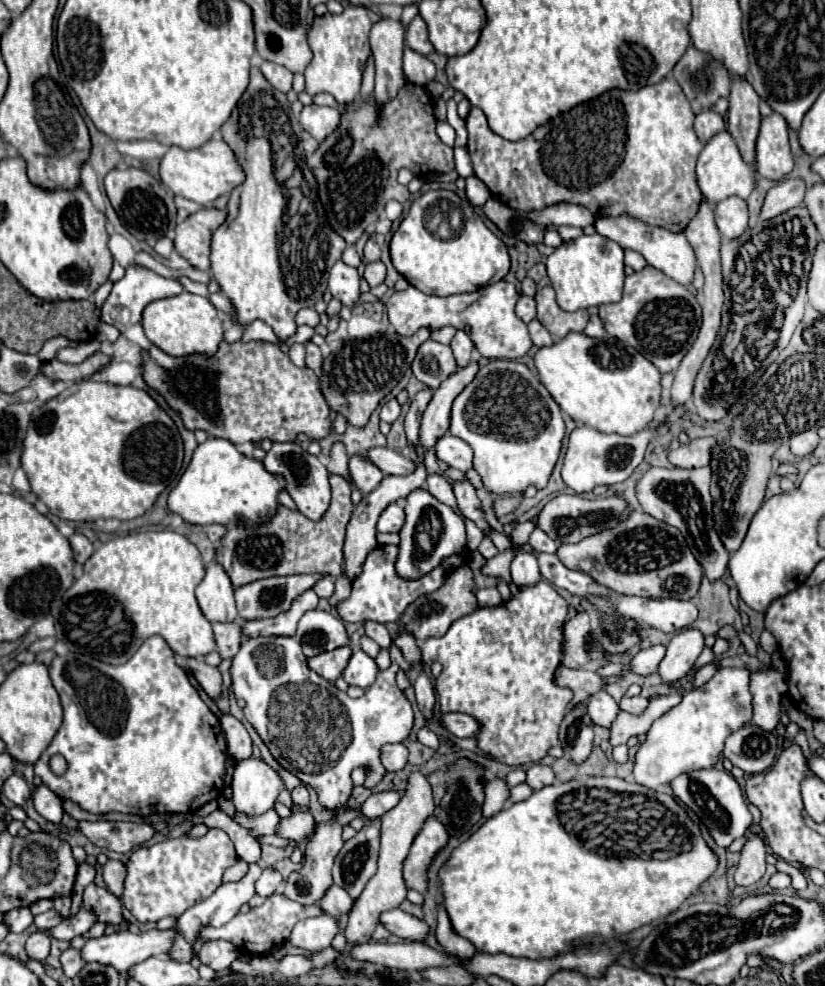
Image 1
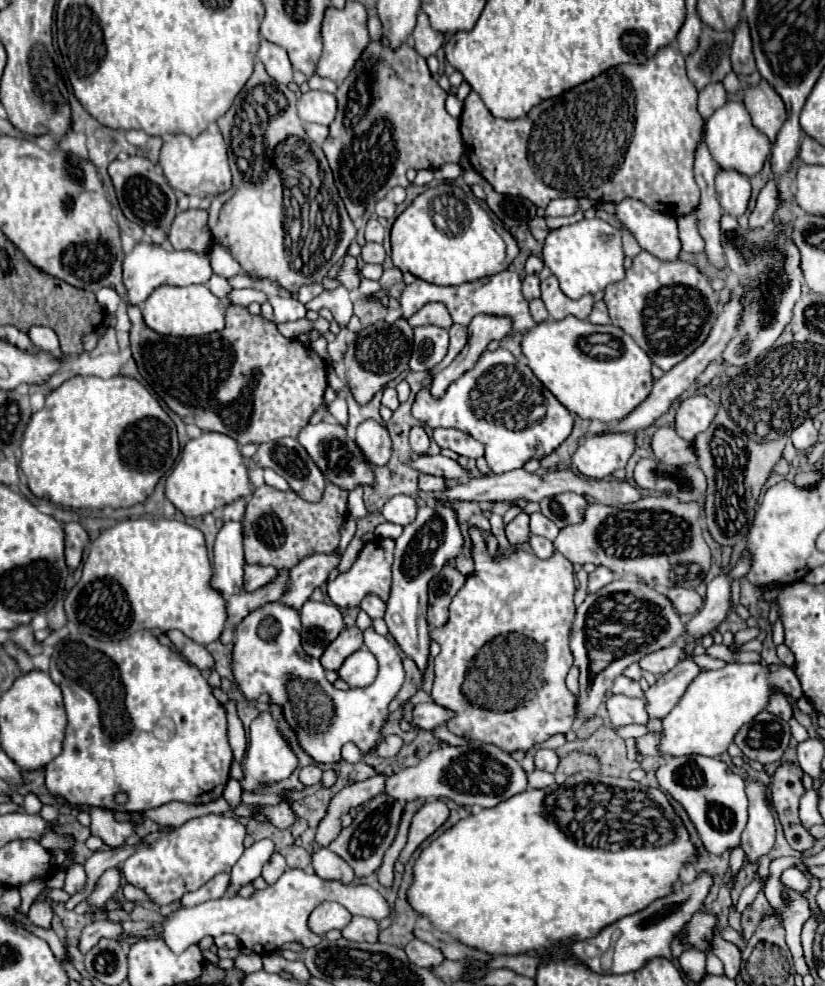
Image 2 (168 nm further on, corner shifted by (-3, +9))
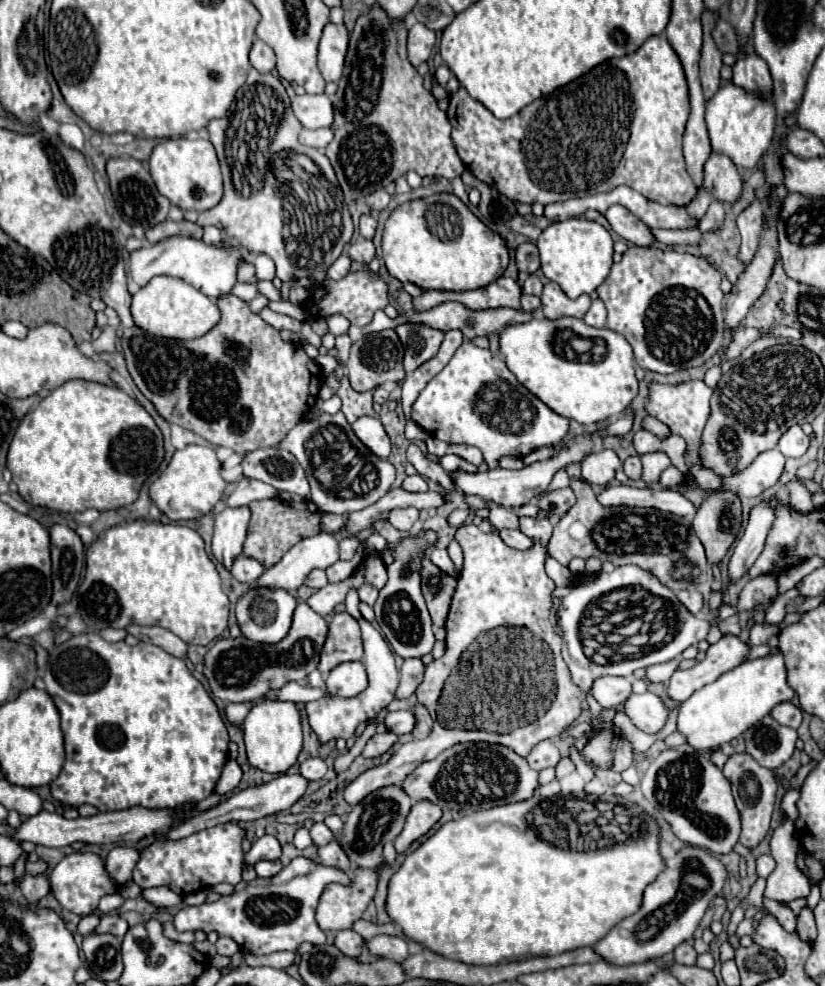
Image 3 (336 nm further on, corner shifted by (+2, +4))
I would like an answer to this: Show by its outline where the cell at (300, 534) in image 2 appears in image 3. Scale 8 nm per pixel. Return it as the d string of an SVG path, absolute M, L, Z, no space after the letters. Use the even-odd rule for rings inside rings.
M261 499L261 501L253 501L249 505L249 509L251 509L251 523L249 523L247 539L243 545L243 555L261 561L261 565L265 569L277 565L281 561L281 557L301 539L321 533L323 511L317 509L317 505L313 505L313 501L307 501L307 499L303 499L303 501Z

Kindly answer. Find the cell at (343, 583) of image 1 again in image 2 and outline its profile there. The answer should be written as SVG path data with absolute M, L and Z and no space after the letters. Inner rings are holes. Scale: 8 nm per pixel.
M354 536L354 538L350 540L350 544L348 544L348 548L346 548L344 556L342 556L342 562L340 562L340 566L338 566L340 572L346 572L346 568L350 568L350 564L354 564L354 560L358 558L362 546L364 546L364 544L362 544L362 540L360 540L358 536Z

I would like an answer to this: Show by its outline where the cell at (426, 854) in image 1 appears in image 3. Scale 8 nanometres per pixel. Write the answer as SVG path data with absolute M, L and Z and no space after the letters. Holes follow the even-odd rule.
M417 801L411 807L411 813L407 815L407 823L403 827L403 831L399 833L399 837L395 839L395 851L401 855L409 849L409 845L423 837L437 821L441 819L441 807L433 805L429 801Z

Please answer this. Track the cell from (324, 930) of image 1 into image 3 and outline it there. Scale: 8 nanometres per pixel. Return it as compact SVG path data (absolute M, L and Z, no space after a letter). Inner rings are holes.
M355 869L351 887L343 887L337 883L327 885L315 913L317 925L323 931L351 929L351 925L367 909L369 901L375 895L375 889L377 889L375 869Z

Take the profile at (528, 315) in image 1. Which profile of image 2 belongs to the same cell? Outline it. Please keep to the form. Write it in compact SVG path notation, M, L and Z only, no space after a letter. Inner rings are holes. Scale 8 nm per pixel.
M536 274L532 276L526 276L522 280L522 294L526 300L534 300L534 298L540 298L540 280Z

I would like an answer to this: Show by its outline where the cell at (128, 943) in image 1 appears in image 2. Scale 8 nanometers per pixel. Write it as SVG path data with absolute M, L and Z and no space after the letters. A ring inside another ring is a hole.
M288 868L274 884L264 890L254 890L250 898L242 896L222 896L218 900L208 900L194 908L178 908L164 920L162 940L176 954L184 952L190 944L198 944L206 934L216 938L224 932L230 932L240 938L242 946L256 954L270 954L280 950L286 942L298 942L304 948L316 946L322 938L308 928L308 916L312 910L324 901L342 904L354 916L368 916L382 920L390 914L388 902L368 884L344 884L340 880L322 880L314 872L300 868Z

